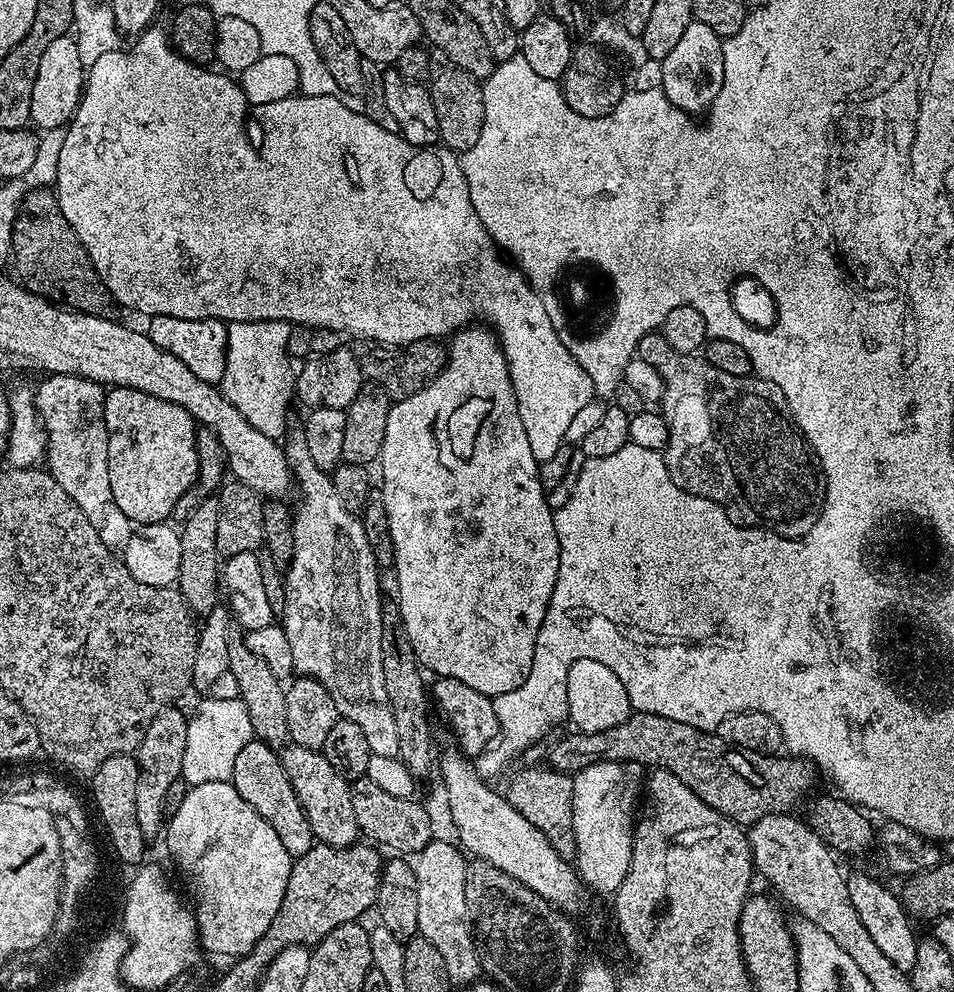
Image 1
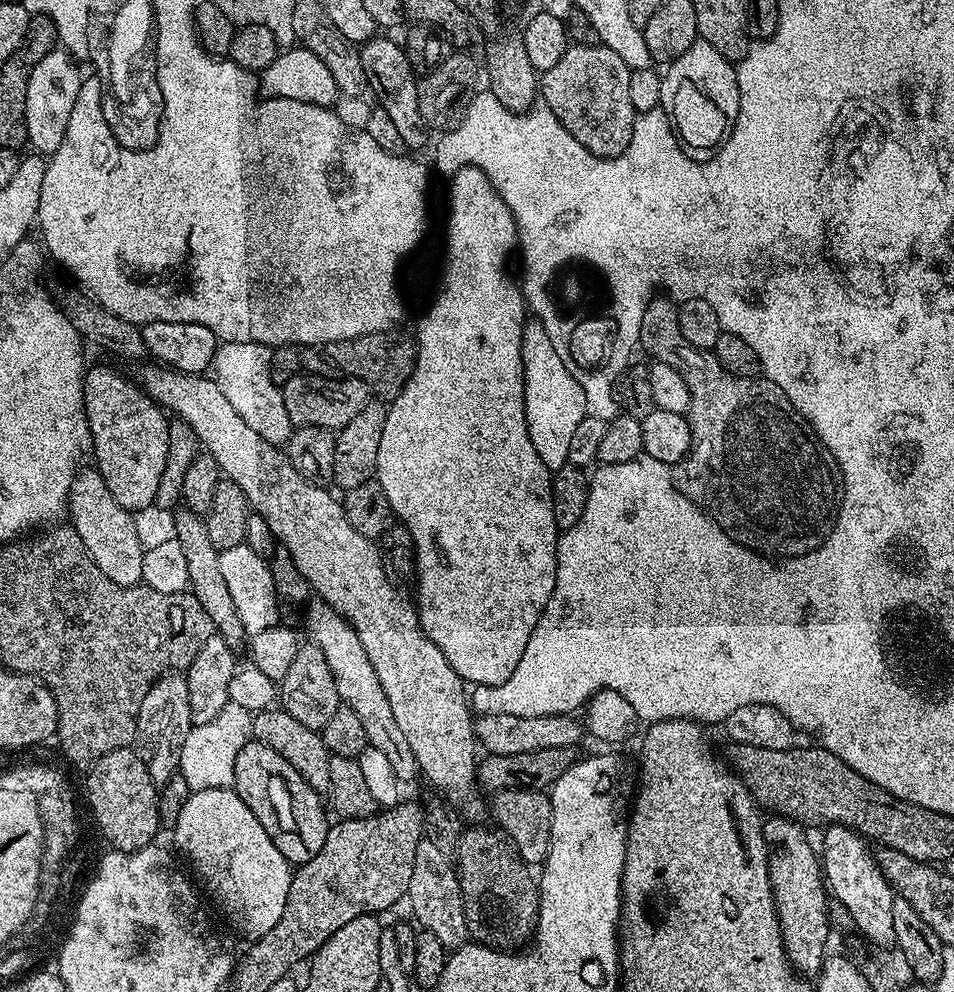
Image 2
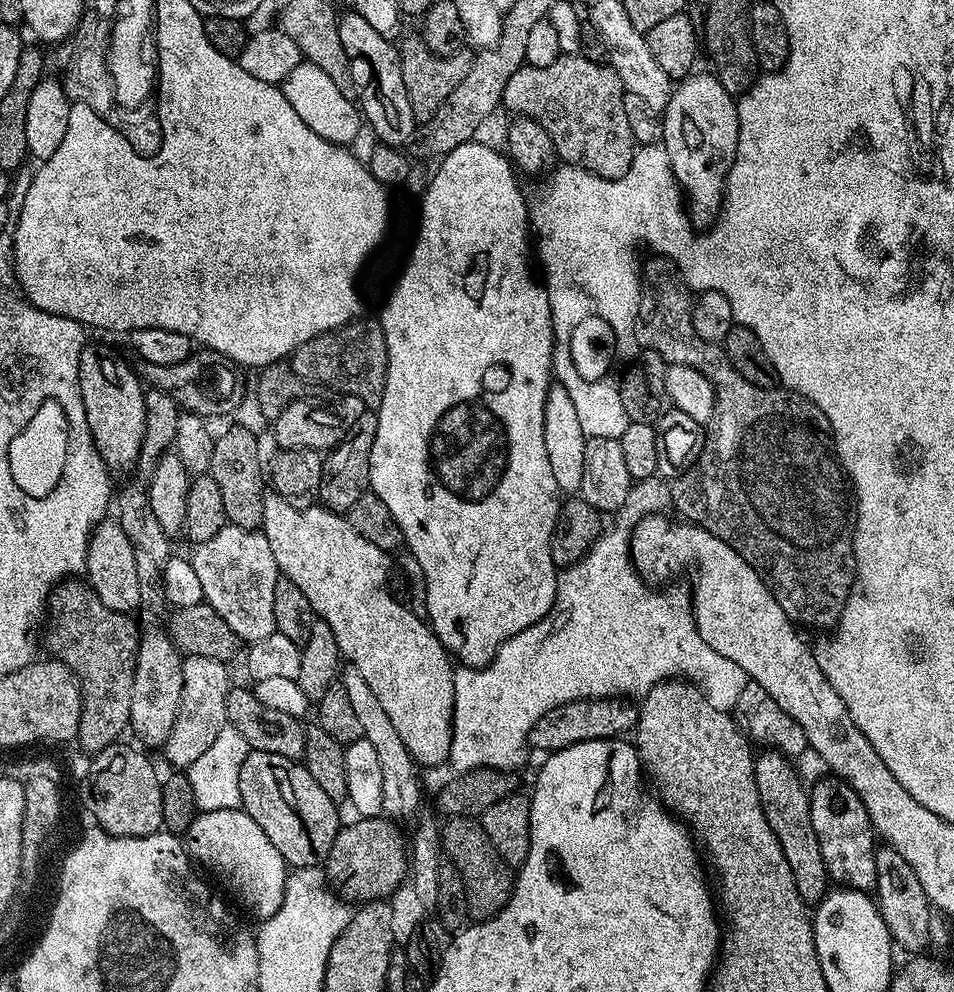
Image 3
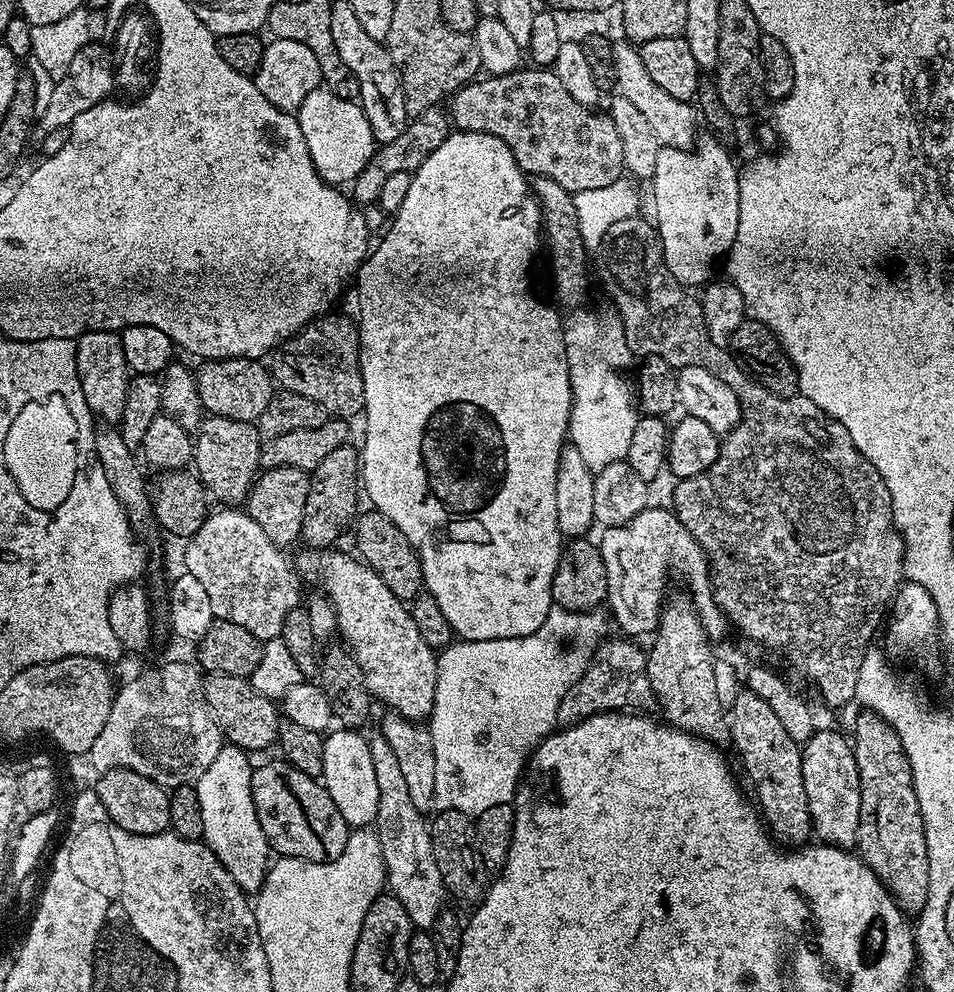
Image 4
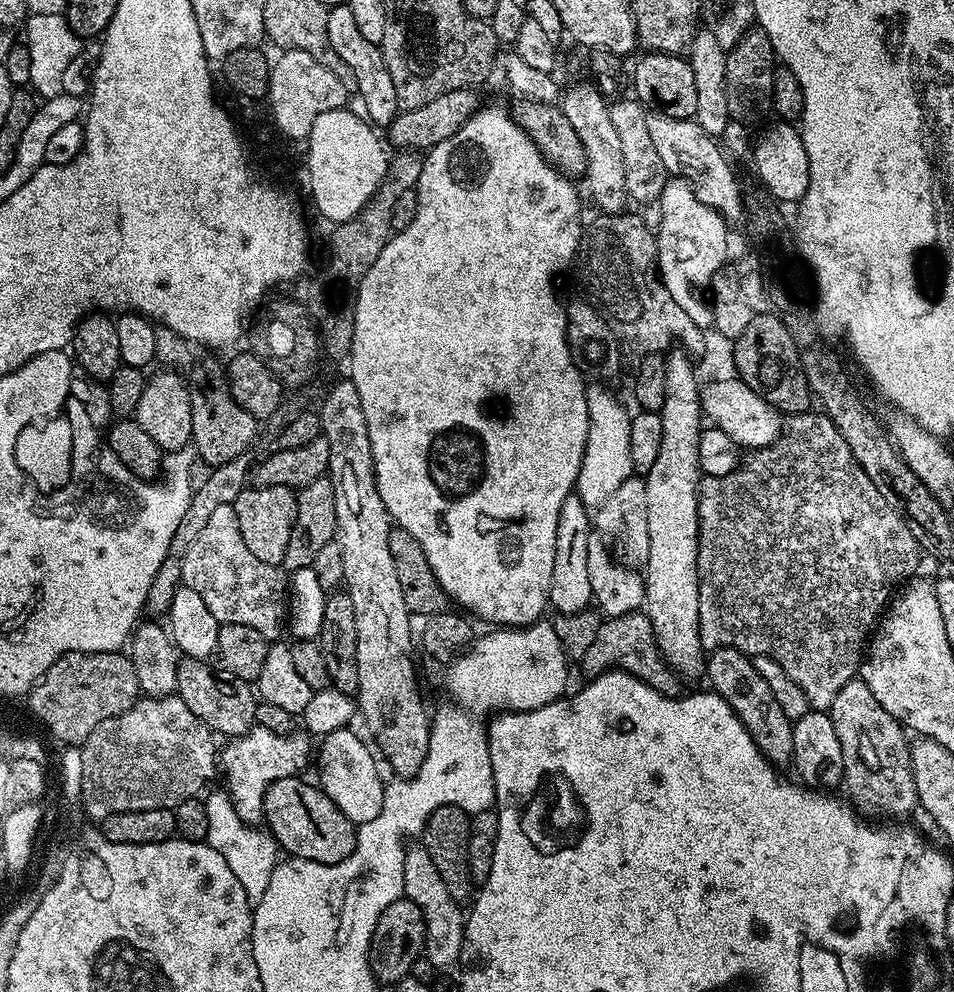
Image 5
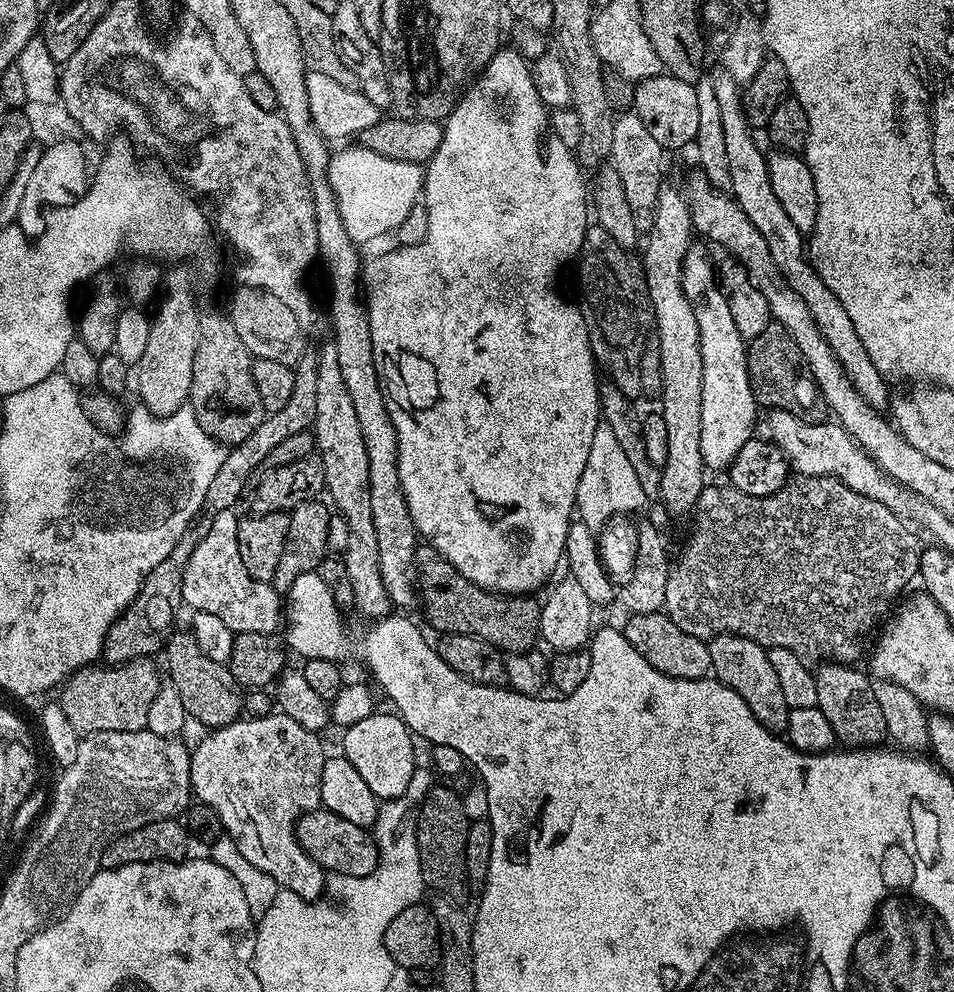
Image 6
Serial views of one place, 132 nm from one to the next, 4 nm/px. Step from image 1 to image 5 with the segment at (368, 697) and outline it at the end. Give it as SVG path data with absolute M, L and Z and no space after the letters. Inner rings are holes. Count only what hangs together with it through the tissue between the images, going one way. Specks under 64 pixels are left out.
M422 846L409 847L405 851L404 896L414 902L414 906L418 906L418 910L422 910L424 915L424 952L430 963L440 974L455 969L462 954L466 912L454 902L454 898L450 898L450 890L446 890L446 882L442 882L442 874L438 874L434 858L430 858L430 854Z

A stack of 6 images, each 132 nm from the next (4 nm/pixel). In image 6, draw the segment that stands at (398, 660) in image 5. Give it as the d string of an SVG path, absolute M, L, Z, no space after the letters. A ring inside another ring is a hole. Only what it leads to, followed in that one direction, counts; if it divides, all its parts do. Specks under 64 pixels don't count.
M328 342L316 356L318 370L318 410L314 425L315 447L324 451L322 467L327 495L332 495L331 503L336 503L335 511L343 516L346 526L350 526L350 546L342 553L346 566L346 574L350 574L350 582L354 586L356 599L355 611L360 611L368 618L379 618L389 615L393 607L392 599L386 594L386 586L382 582L382 570L378 562L378 534L374 530L374 513L370 508L370 458L366 454L366 442L362 442L362 426L358 426L358 414L354 414L354 402L350 402L350 390L346 390L346 381L342 379L342 370L338 366L338 354L334 346Z

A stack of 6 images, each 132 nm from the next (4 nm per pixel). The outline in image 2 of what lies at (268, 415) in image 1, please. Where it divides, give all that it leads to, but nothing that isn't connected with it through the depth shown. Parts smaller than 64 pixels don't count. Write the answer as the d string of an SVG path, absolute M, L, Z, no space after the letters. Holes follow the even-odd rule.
M223 342L216 349L211 371L222 394L226 394L230 406L234 406L238 412L238 418L242 418L242 422L246 422L254 434L266 438L266 442L284 446L292 437L294 426L286 414L281 385L271 380L272 351L269 345L258 342Z

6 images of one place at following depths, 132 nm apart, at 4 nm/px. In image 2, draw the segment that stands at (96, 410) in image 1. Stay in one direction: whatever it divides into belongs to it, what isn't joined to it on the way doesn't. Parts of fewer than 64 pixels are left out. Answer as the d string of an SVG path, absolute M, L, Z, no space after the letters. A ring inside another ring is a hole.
M95 467L86 468L77 471L68 491L66 512L69 517L72 515L71 527L76 529L78 538L82 538L88 556L98 566L100 573L110 578L110 582L127 588L131 584L141 583L144 579L142 558L146 551L146 544L140 541L140 532L132 521L135 520L133 513L118 506L118 502L114 502L114 494L106 490L106 482Z

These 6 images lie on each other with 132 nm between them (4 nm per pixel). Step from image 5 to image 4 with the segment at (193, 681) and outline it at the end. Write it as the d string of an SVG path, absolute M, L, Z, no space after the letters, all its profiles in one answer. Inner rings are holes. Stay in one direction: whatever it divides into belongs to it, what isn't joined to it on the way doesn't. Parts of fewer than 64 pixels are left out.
M221 672L211 673L204 681L204 697L224 734L225 741L231 747L243 748L245 752L255 754L277 743L281 713L270 698L254 690L251 679Z

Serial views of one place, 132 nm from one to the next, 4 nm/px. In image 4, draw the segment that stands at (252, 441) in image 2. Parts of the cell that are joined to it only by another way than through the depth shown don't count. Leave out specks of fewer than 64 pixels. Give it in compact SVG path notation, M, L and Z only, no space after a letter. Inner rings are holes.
M305 547L303 551L304 553L302 553L297 560L294 560L295 571L299 573L301 577L304 575L308 580L321 580L321 582L324 583L324 585L322 585L322 591L324 595L330 598L330 602L336 611L336 626L339 635L344 635L344 637L342 637L343 643L351 648L352 655L355 656L358 666L362 666L362 674L366 678L366 686L369 692L372 693L373 697L375 697L379 703L381 700L381 702L385 704L385 709L394 710L399 716L406 717L407 720L414 720L417 722L427 721L434 710L434 690L436 689L436 683L438 682L438 666L436 665L438 652L437 649L429 646L426 642L426 638L422 638L422 633L418 630L418 626L414 626L414 618L412 617L411 611L406 607L405 601L398 599L390 590L390 586L386 586L386 582L382 582L382 578L379 574L376 573L370 565L365 564L363 560L357 558L355 555L352 555L352 557L347 556L344 552L332 552L336 550L310 547Z

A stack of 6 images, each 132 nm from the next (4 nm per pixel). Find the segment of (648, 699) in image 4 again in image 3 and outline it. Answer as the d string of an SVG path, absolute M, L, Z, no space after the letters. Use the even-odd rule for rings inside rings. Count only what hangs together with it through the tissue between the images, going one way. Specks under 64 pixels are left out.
M593 698L566 702L538 718L530 733L530 744L531 747L544 752L543 754L551 754L558 750L566 750L578 742L620 738L635 729L639 716L639 707L628 698Z

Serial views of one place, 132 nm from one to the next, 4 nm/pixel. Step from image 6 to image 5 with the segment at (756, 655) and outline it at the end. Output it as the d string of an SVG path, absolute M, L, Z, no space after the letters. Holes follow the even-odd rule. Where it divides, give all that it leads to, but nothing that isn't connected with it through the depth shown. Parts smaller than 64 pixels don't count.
M717 648L707 657L706 660L706 680L709 680L711 691L727 702L738 714L742 726L754 738L758 750L774 766L786 766L792 764L792 751L794 742L792 741L792 725L794 721L786 718L782 706L778 706L778 701L774 699L774 694L770 690L770 685L754 670L752 657L744 652L739 652L733 648Z

